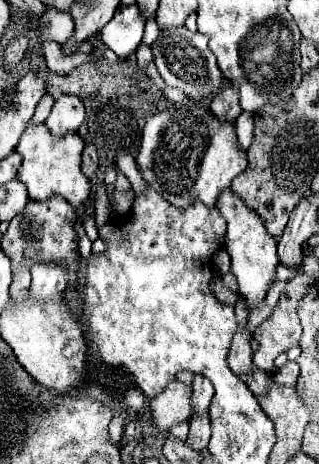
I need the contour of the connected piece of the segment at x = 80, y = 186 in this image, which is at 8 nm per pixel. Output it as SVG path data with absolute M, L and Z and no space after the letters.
M29 122L25 132L21 134L21 140L17 144L17 152L23 158L23 164L19 168L17 178L27 186L31 200L45 200L55 194L63 196L71 206L81 206L89 194L91 184L81 174L81 152L85 142L79 138L77 132L67 132L63 136L53 136L45 124L33 124Z

